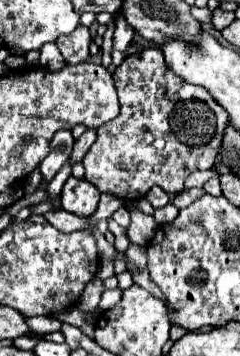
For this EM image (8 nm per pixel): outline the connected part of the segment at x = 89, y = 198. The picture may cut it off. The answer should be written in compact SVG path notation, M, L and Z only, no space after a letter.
M70 176L62 188L60 194L60 204L66 212L72 212L76 216L88 218L92 212L96 212L100 200L100 192L96 186L88 184L86 180L78 180Z

